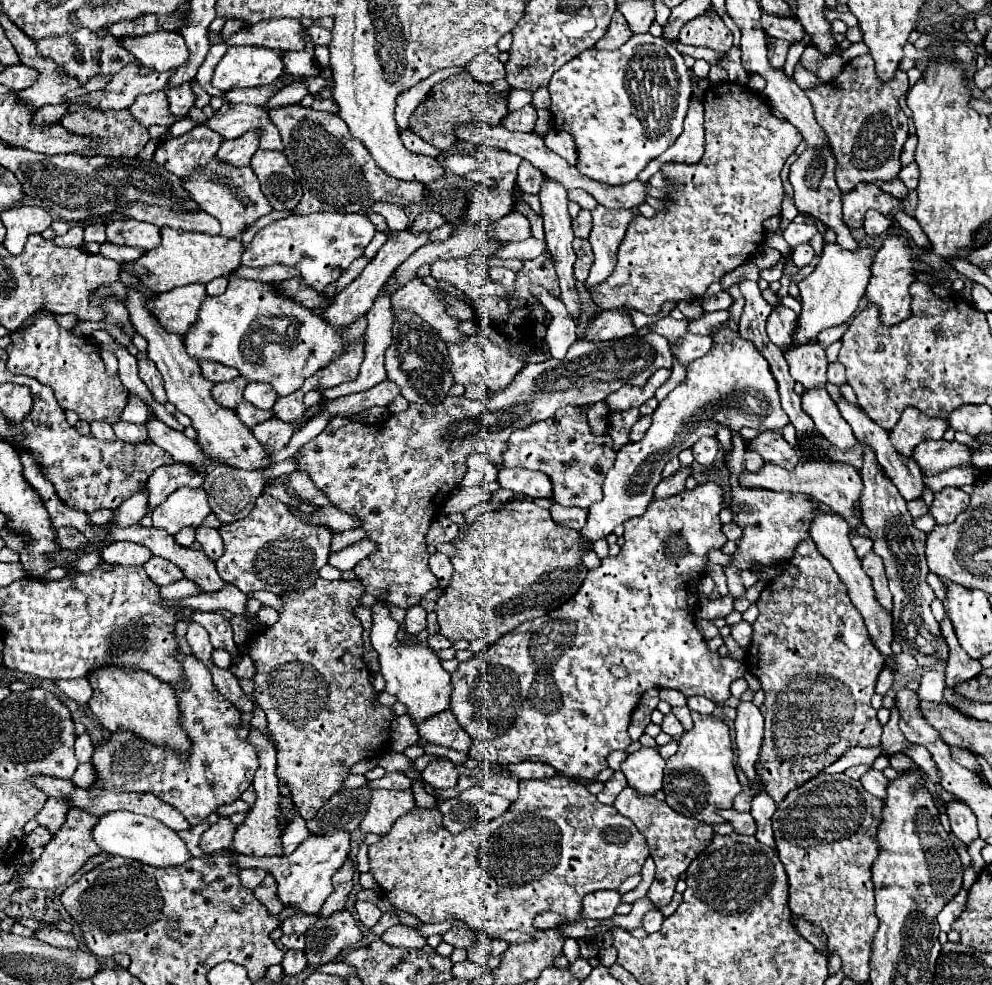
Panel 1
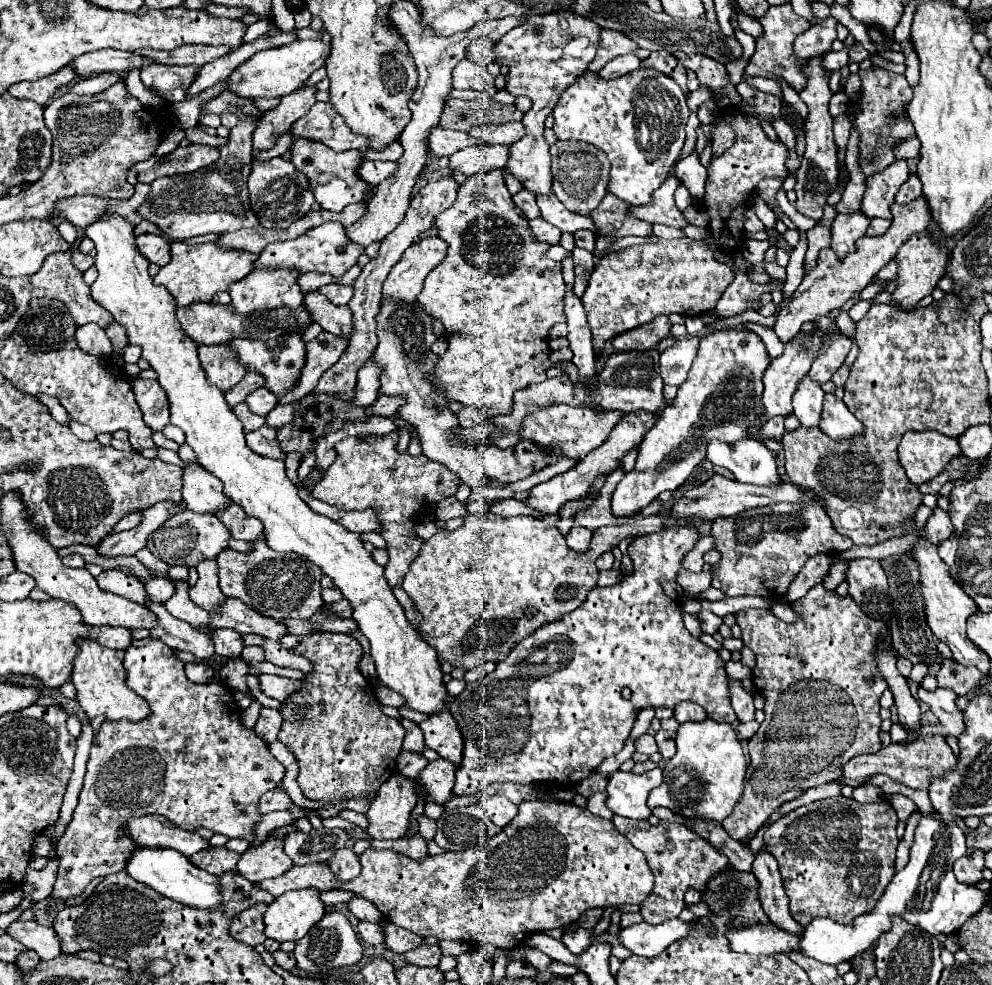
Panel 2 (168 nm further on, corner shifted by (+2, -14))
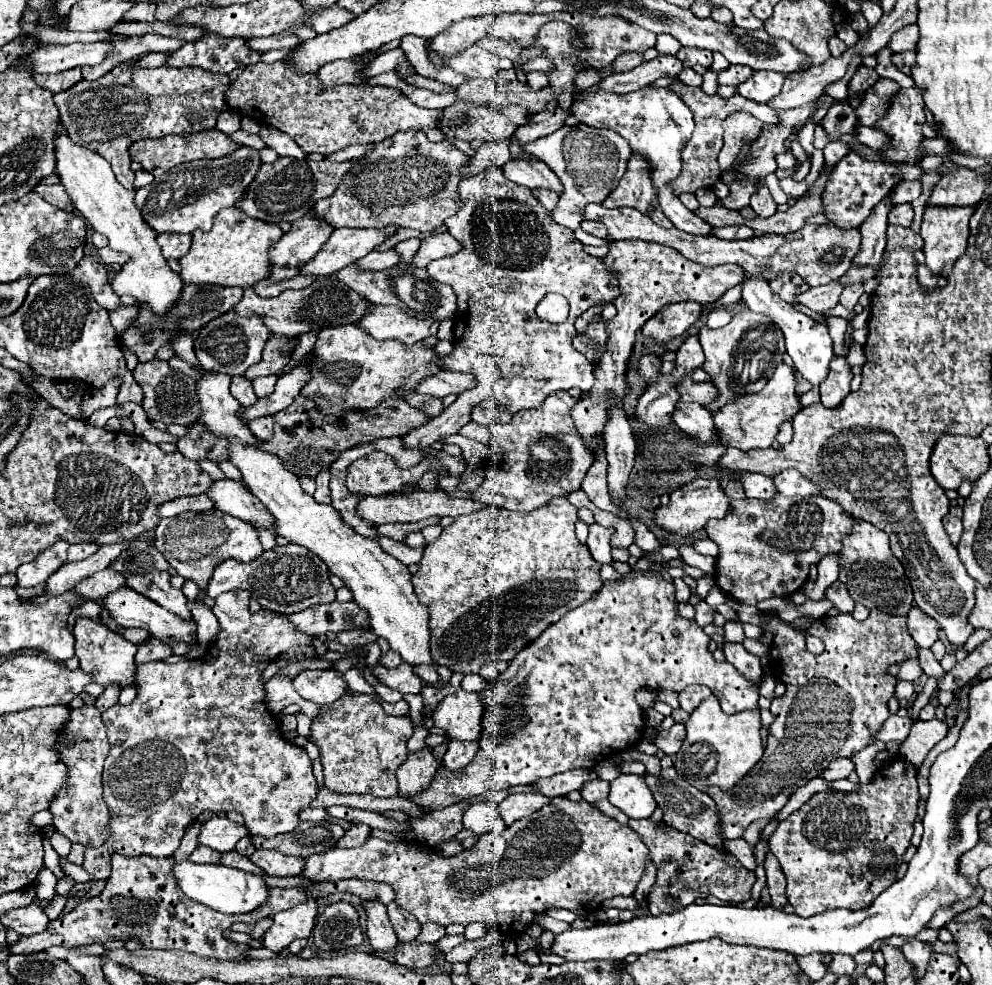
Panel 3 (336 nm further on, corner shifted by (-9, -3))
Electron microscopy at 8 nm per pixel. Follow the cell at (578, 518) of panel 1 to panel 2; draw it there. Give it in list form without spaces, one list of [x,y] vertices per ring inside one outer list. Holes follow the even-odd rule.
[[[573,526],[573,528],[569,530],[569,534],[565,536],[567,546],[569,546],[571,550],[585,552],[585,550],[587,550],[587,546],[589,546],[591,534],[593,534],[593,532],[591,532],[591,530],[587,530],[587,528],[583,528],[583,526]]]

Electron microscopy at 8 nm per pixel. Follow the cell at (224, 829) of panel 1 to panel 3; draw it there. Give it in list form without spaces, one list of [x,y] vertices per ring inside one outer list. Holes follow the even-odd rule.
[[[198,845],[196,847],[196,851],[188,857],[190,859],[190,863],[196,863],[196,865],[204,865],[204,863],[216,863],[218,859],[220,859],[220,853],[216,853],[216,851],[212,851],[210,847],[202,847],[202,845]]]

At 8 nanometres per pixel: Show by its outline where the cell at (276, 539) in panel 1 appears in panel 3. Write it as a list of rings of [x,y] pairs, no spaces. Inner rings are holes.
[[[284,545],[272,551],[264,551],[262,557],[248,565],[234,559],[220,563],[210,579],[210,597],[218,597],[220,593],[230,589],[250,591],[252,597],[262,605],[262,609],[276,613],[296,613],[312,605],[332,603],[336,599],[336,589],[328,579],[326,563],[300,545]]]

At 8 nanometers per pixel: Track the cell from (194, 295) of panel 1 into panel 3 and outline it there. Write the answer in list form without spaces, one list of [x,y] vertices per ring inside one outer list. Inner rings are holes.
[[[318,279],[310,287],[300,291],[284,291],[278,297],[262,299],[254,293],[252,287],[244,289],[242,301],[234,307],[234,311],[242,317],[254,317],[260,315],[264,319],[264,325],[278,335],[292,335],[298,337],[308,331],[324,329],[326,325],[342,325],[342,323],[354,323],[360,321],[366,315],[366,309],[370,307],[370,301],[366,301],[360,293],[354,293],[342,285],[338,279]]]

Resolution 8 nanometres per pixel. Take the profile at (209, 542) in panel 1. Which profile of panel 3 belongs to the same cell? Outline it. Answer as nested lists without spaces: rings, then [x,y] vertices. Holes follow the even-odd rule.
[[[243,589],[230,590],[228,592],[218,595],[214,601],[214,615],[218,617],[220,629],[232,629],[232,649],[230,643],[224,641],[222,637],[222,647],[218,645],[218,657],[202,657],[196,661],[180,661],[174,665],[168,665],[164,661],[158,663],[144,663],[138,667],[136,673],[136,683],[138,683],[138,675],[140,675],[140,687],[136,693],[136,699],[130,705],[114,705],[108,711],[102,713],[102,721],[106,725],[108,731],[108,741],[110,741],[110,755],[106,757],[104,763],[104,799],[108,803],[108,809],[112,813],[110,819],[110,829],[112,835],[110,839],[102,845],[102,847],[86,847],[86,855],[84,855],[84,863],[82,867],[94,877],[94,879],[108,879],[112,865],[110,865],[110,857],[114,853],[126,855],[126,857],[134,857],[134,855],[152,855],[152,857],[172,857],[174,851],[180,845],[180,839],[184,837],[186,827],[196,821],[196,817],[204,811],[214,811],[214,813],[228,813],[228,811],[238,811],[244,815],[246,819],[246,827],[250,829],[250,835],[262,835],[262,837],[274,837],[280,833],[290,833],[298,823],[298,813],[308,807],[316,795],[318,795],[318,783],[314,779],[312,773],[312,761],[306,755],[306,751],[302,747],[294,747],[292,743],[288,743],[282,737],[280,731],[280,723],[276,723],[274,715],[266,709],[264,699],[266,699],[266,689],[264,689],[264,681],[262,681],[262,671],[282,653],[294,649],[294,647],[312,647],[312,635],[306,635],[298,629],[294,629],[294,625],[288,621],[286,615],[278,615],[272,611],[258,611],[258,613],[250,613],[248,611],[248,599],[250,599],[250,592]]]

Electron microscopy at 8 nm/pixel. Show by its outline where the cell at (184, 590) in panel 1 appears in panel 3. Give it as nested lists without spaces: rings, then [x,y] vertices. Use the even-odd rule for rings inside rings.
[[[104,569],[102,573],[94,573],[94,577],[84,579],[74,587],[74,593],[86,601],[102,601],[106,593],[112,593],[114,589],[120,589],[124,585],[124,577],[116,573],[114,569]]]

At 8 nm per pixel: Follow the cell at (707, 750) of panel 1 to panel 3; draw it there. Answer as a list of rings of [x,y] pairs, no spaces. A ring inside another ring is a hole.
[[[710,695],[698,709],[690,713],[686,721],[686,739],[680,751],[674,755],[674,767],[690,785],[704,791],[710,785],[718,785],[720,789],[730,789],[736,785],[762,757],[762,721],[760,709],[740,711],[734,715],[726,715],[720,709],[720,701]]]

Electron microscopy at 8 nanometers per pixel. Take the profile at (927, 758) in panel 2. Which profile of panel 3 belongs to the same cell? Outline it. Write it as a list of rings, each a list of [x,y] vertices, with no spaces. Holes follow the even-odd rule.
[[[834,759],[822,771],[820,779],[824,779],[824,781],[838,781],[838,779],[846,779],[852,771],[854,771],[854,763],[850,759]]]

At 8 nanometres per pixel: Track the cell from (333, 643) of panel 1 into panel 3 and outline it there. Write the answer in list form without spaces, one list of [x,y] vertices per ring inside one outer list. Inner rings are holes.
[[[344,693],[334,705],[322,705],[320,717],[312,721],[310,737],[320,747],[324,785],[336,793],[366,793],[374,797],[396,797],[396,769],[406,761],[406,743],[414,733],[408,717],[386,715],[372,695]]]

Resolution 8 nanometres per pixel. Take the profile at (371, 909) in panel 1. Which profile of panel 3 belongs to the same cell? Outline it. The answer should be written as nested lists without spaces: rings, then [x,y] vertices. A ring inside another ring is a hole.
[[[394,901],[388,905],[388,919],[396,931],[398,941],[414,941],[418,937],[420,923],[416,921],[416,917],[412,913],[402,909]]]

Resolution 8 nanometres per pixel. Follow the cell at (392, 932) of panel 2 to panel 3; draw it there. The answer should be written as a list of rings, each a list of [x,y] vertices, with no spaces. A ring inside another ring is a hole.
[[[424,923],[422,931],[418,935],[418,941],[422,941],[422,943],[436,943],[444,935],[446,935],[446,929],[442,925],[438,925],[438,923]]]

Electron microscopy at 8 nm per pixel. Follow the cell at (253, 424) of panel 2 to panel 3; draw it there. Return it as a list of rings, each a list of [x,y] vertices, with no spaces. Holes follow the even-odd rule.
[[[232,377],[230,393],[240,401],[240,405],[254,405],[256,403],[256,393],[252,389],[252,383],[246,377]]]

